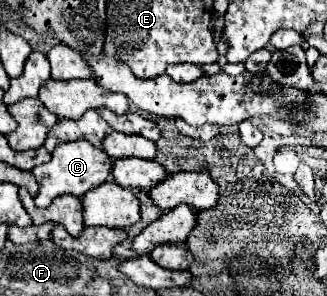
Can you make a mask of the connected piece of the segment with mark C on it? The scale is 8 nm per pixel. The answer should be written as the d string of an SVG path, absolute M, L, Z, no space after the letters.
M69 141L69 143L59 143L55 151L51 153L53 159L45 165L39 165L33 169L33 175L39 183L39 195L35 197L37 207L49 207L49 203L59 197L59 195L75 195L83 197L89 189L99 187L101 183L107 181L109 171L111 171L111 159L105 155L103 149L97 149L89 141Z

